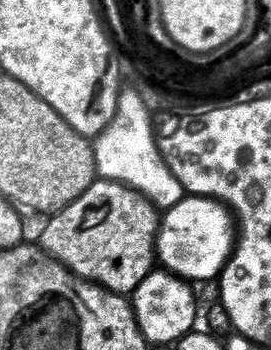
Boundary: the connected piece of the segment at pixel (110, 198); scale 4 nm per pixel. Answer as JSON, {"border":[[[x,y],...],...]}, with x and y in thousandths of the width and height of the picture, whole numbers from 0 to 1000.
{"border":[[[362,514],[292,571],[214,600],[151,657],[144,700],[258,777],[395,829],[487,834],[572,769],[587,600],[531,554],[446,520]]]}

